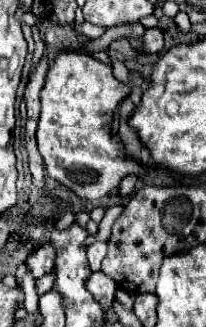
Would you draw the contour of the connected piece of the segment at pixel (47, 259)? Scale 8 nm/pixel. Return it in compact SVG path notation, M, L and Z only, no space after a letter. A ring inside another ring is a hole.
M50 243L42 245L40 249L36 249L36 251L26 259L26 269L28 269L28 273L30 273L34 279L40 279L40 277L48 275L48 273L52 271L52 267L54 267L54 257L56 257L56 253L54 253L52 245L50 245Z

